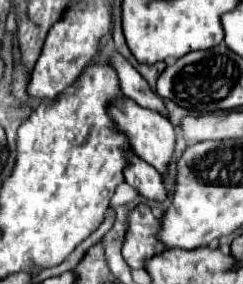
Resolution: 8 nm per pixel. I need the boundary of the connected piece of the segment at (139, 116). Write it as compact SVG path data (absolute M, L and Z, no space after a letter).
M122 98L118 100L112 108L110 108L110 116L114 118L114 122L118 124L118 128L130 138L132 150L146 160L148 164L152 164L162 176L168 172L168 164L172 160L174 154L174 144L176 144L176 134L174 134L174 126L170 124L170 120L166 116L160 116L154 110L146 110L140 108L134 100Z

